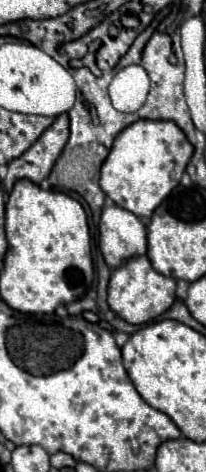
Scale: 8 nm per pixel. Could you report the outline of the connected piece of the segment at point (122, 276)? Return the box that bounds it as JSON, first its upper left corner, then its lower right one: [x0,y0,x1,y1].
[108,256,176,324]

